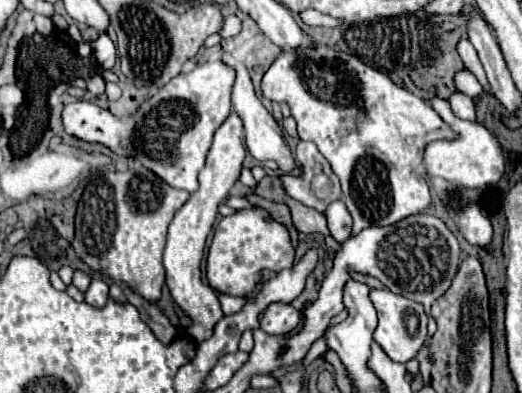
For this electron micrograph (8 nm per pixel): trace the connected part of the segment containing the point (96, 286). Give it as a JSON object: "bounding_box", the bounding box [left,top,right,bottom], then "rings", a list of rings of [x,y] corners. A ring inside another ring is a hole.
{"bounding_box":[86,279,108,307],"rings":[[[94,279],[90,283],[90,289],[86,291],[86,303],[90,303],[92,307],[104,307],[106,299],[108,299],[108,283],[102,279]]]}

